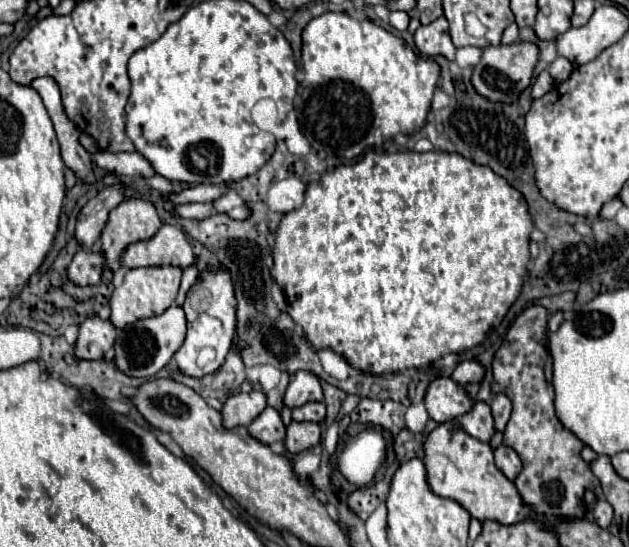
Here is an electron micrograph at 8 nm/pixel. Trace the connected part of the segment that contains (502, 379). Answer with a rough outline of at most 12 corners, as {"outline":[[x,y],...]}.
{"outline":[[527,307],[491,369],[503,445],[539,515],[585,517],[599,479],[555,415],[547,309]]}

